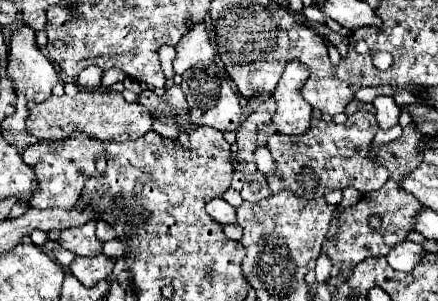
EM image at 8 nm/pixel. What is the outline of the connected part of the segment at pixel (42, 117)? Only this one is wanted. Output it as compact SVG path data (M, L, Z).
M81 90L77 96L51 96L45 100L45 104L29 104L29 118L27 118L27 128L33 136L39 140L51 140L59 142L71 136L89 136L99 142L125 142L125 140L137 140L145 136L151 130L153 116L151 112L133 102L125 102L121 94L107 94L105 90Z

